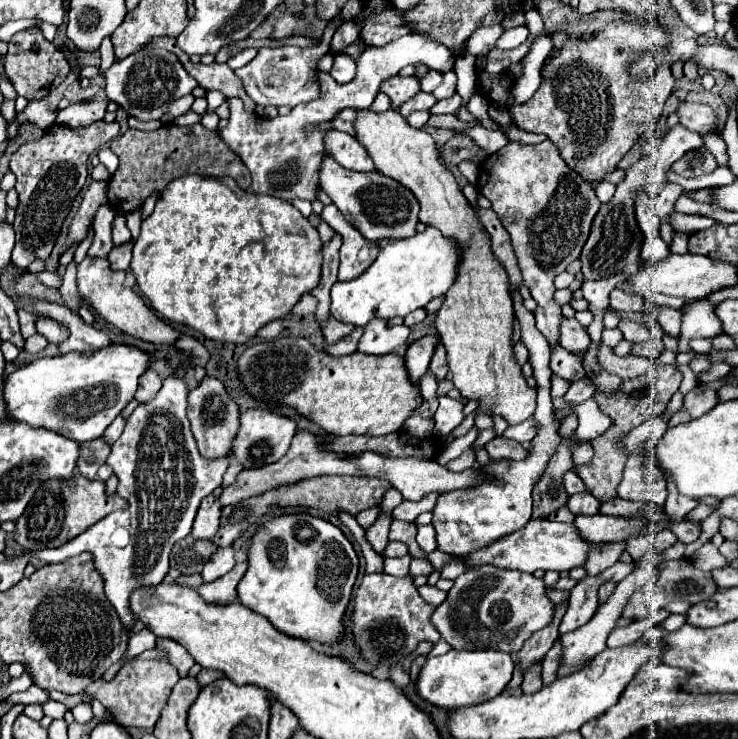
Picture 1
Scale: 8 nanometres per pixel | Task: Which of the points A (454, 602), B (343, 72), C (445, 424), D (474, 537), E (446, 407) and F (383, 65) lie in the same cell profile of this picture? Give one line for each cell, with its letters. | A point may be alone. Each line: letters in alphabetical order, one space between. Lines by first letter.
A
B
C E
D
F

